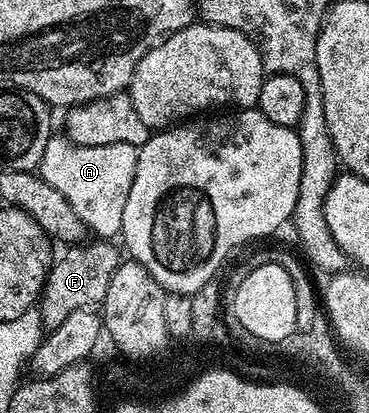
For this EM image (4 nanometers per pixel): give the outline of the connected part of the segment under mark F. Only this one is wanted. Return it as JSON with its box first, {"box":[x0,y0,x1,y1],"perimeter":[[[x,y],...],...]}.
{"box":[38,239,121,330],"perimeter":[[[95,239],[67,247],[60,258],[49,267],[44,289],[38,302],[38,311],[45,327],[54,330],[76,309],[94,308],[103,303],[106,288],[118,264],[121,263],[117,248],[108,240]]]}

